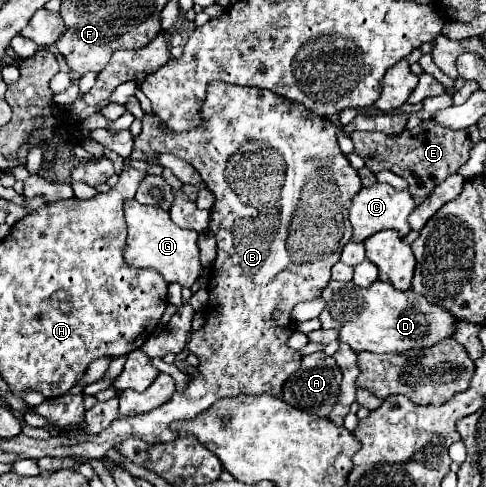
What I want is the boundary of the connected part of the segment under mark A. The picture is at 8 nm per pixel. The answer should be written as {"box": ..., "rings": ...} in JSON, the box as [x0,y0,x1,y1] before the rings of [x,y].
{"box":[282,353,342,417],"rings":[[[312,353],[302,359],[300,369],[286,381],[282,401],[286,401],[292,407],[298,407],[308,413],[316,413],[320,417],[328,417],[330,407],[334,407],[334,399],[338,397],[338,387],[342,381],[340,367],[336,365],[334,357],[326,357],[324,353]]]}

